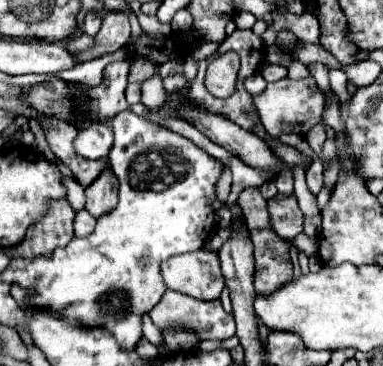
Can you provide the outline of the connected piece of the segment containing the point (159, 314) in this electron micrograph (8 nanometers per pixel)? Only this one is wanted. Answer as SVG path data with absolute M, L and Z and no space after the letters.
M166 291L164 297L160 299L160 303L150 311L150 317L154 321L154 325L158 329L168 329L168 327L186 327L186 329L194 329L200 337L200 341L204 339L228 339L234 335L236 327L234 327L234 317L230 313L226 313L222 309L220 299L216 301L198 301L190 295L184 293L176 293L176 291Z

